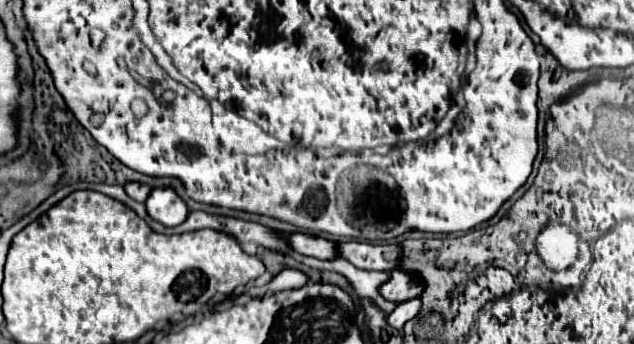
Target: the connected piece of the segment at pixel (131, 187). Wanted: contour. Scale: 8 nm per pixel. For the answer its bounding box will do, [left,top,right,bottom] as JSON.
[124,182,150,202]

